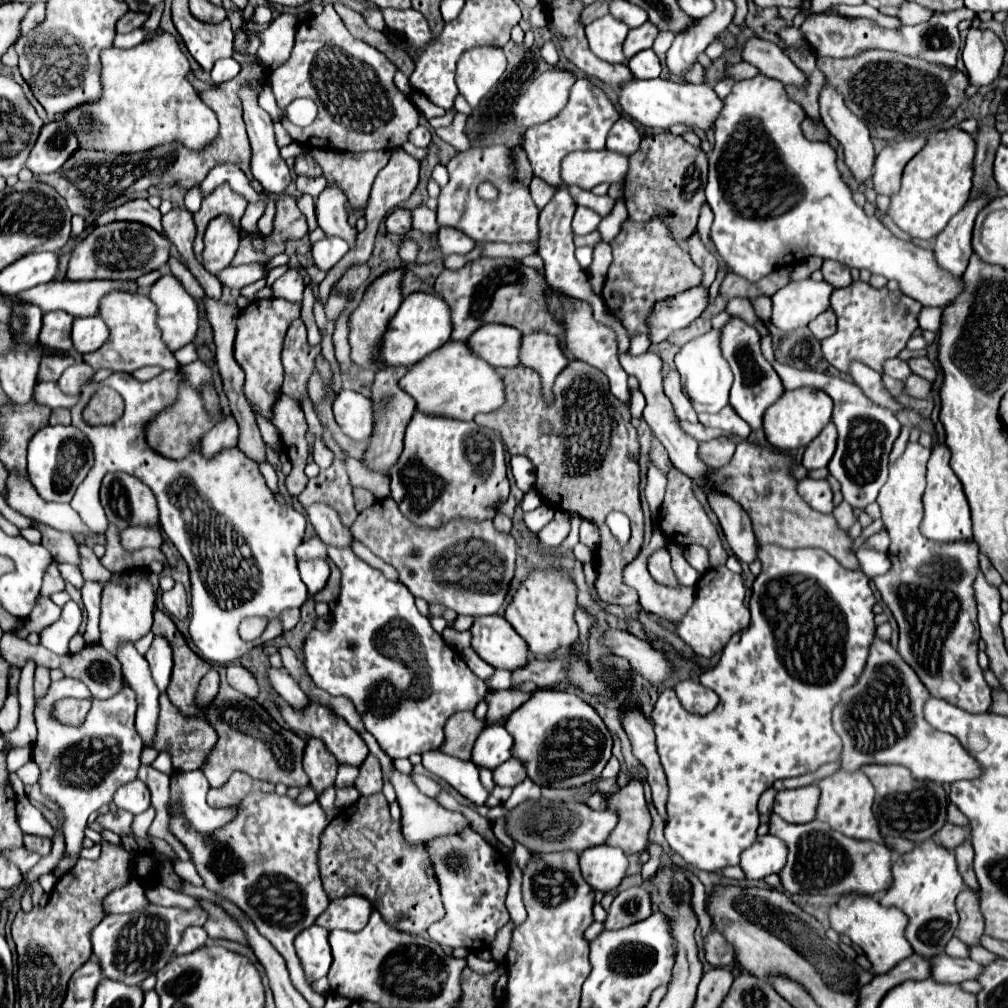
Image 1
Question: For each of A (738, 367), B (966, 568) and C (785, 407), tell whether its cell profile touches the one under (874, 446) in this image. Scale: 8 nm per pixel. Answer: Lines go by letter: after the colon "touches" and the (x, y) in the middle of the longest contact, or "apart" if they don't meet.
A: touches (778, 376)
B: touches (884, 483)
C: touches (818, 389)

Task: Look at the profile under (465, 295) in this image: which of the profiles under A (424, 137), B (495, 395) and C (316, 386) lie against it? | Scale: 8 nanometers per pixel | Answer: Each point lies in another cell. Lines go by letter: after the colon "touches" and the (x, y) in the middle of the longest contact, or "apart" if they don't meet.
A: apart
B: touches (457, 340)
C: apart

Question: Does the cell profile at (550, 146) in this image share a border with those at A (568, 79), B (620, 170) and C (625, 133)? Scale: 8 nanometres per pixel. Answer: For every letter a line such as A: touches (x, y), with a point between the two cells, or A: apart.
A: touches (557, 113)
B: touches (573, 151)
C: touches (610, 130)

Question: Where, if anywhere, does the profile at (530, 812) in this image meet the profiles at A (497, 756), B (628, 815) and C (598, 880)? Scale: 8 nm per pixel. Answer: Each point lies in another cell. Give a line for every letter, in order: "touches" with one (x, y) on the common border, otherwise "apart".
A: apart
B: touches (616, 822)
C: touches (591, 847)

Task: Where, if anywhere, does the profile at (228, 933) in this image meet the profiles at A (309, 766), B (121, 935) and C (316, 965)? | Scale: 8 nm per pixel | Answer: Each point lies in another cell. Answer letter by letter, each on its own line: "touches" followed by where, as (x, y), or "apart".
A: apart
B: touches (207, 915)
C: apart

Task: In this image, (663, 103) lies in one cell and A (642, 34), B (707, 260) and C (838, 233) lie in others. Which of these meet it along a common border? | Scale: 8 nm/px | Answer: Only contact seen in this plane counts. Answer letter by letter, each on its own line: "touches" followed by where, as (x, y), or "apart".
A: apart
B: apart
C: touches (719, 115)

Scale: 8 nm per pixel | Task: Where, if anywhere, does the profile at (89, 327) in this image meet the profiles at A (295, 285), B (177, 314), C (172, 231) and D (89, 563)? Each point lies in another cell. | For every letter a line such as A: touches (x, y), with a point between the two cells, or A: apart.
A: apart
B: apart
C: apart
D: apart

